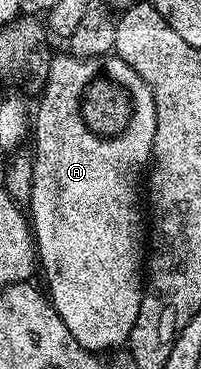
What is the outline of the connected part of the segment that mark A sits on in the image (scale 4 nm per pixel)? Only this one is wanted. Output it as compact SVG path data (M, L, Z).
M70 52L56 53L51 59L49 76L38 95L39 107L33 110L33 140L35 136L35 154L33 153L33 180L31 181L31 201L29 203L29 221L35 236L37 262L41 274L47 277L46 293L55 310L61 316L65 328L86 350L111 352L128 341L131 329L137 320L137 312L141 308L141 300L145 289L145 214L139 211L141 206L141 179L153 158L155 133L157 132L157 112L153 92L125 60L114 53L105 54L102 58L76 58Z

